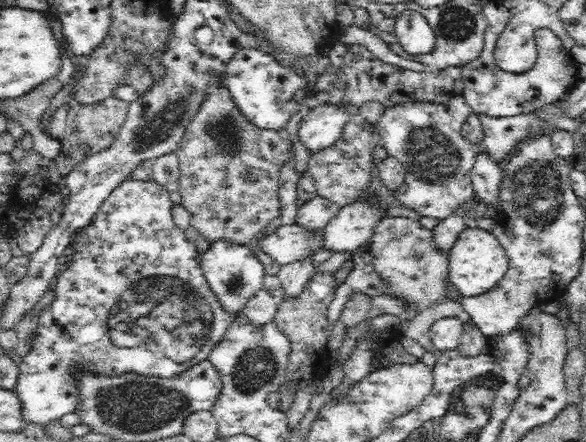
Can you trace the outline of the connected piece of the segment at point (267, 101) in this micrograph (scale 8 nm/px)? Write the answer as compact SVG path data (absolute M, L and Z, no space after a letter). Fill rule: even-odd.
M242 47L235 53L230 64L226 67L224 87L228 90L229 96L237 110L243 114L243 118L260 130L275 131L285 126L287 121L291 119L291 116L296 114L301 106L304 106L303 101L305 101L309 91L309 88L306 86L305 77L299 77L291 70L283 68L283 66L275 62L273 56L268 56L256 49Z

